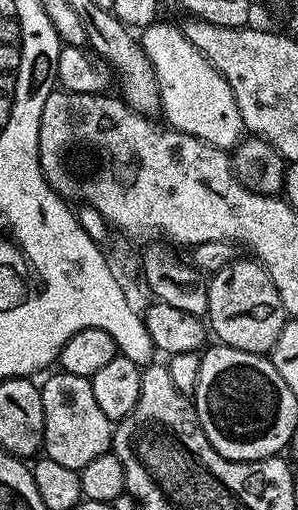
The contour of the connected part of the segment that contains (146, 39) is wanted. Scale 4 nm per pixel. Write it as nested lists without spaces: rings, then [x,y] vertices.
[[[154,22],[140,29],[139,39],[141,48],[147,54],[151,66],[155,70],[155,78],[159,82],[160,115],[165,116],[164,123],[176,132],[191,134],[216,148],[226,150],[236,148],[243,139],[243,125],[239,106],[235,102],[235,94],[231,94],[231,86],[227,86],[227,78],[223,78],[223,74],[219,74],[219,70],[215,70],[215,66],[211,66],[211,62],[207,62],[207,58],[203,58],[203,54],[199,54],[199,50],[195,50],[195,46],[191,46],[191,42],[187,42],[187,38],[176,23],[161,23]]]

